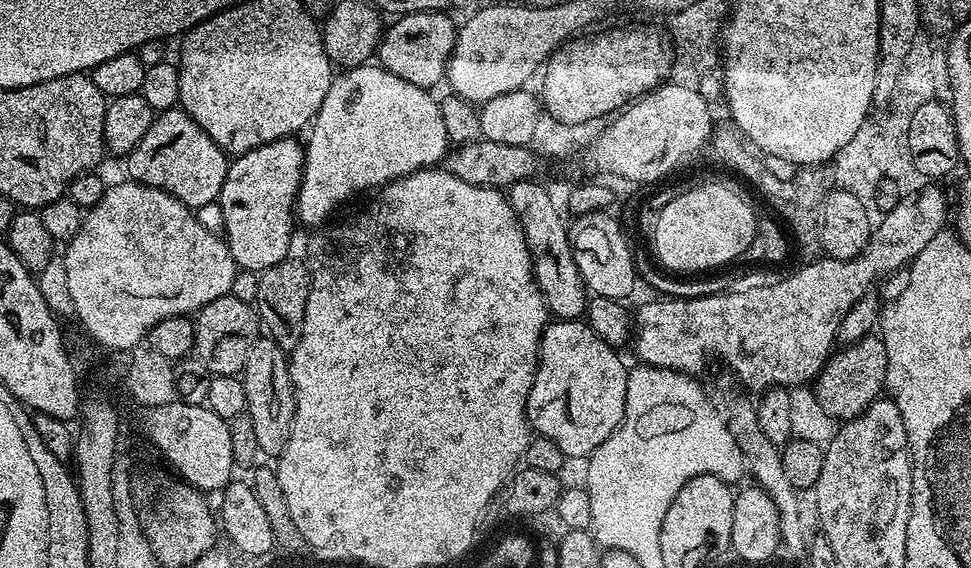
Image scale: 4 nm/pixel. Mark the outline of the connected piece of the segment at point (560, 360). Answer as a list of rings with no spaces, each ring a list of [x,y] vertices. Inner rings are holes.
[[[553,319],[540,339],[540,362],[536,365],[534,386],[530,386],[528,395],[528,423],[531,431],[537,436],[550,438],[550,442],[562,450],[565,458],[591,456],[592,451],[602,446],[602,442],[606,442],[606,438],[610,438],[610,434],[614,434],[616,427],[624,420],[629,369],[624,368],[620,355],[617,349],[602,342],[602,338],[598,338],[598,334],[594,334],[594,330],[583,319]]]

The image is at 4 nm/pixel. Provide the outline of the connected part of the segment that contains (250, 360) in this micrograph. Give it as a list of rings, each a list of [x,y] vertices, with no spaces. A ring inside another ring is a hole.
[[[258,338],[244,363],[242,379],[246,390],[246,411],[250,422],[254,422],[254,434],[258,438],[260,451],[265,457],[268,455],[272,456],[271,458],[276,458],[279,457],[282,450],[286,450],[286,442],[290,442],[290,434],[294,426],[296,395],[294,394],[294,386],[288,369],[289,359],[289,353],[282,351],[278,346],[278,342],[274,342],[271,338]]]

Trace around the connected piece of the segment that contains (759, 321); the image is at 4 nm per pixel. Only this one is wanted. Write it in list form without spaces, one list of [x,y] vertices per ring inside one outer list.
[[[928,182],[923,186],[917,187],[915,190],[908,193],[907,196],[900,197],[898,206],[894,206],[894,210],[883,213],[879,217],[878,223],[872,229],[872,235],[868,237],[868,245],[860,251],[860,255],[854,260],[833,260],[831,258],[819,258],[813,264],[808,264],[805,268],[800,268],[797,272],[792,272],[789,276],[784,276],[781,280],[775,280],[772,276],[767,276],[767,271],[756,270],[753,276],[744,276],[737,282],[733,288],[728,288],[725,292],[720,292],[717,296],[696,296],[693,300],[664,300],[661,303],[659,299],[653,298],[648,303],[641,303],[639,305],[640,313],[635,313],[634,316],[634,344],[636,340],[636,352],[640,355],[639,359],[645,364],[650,366],[658,366],[659,368],[669,368],[675,372],[687,372],[689,374],[700,374],[701,361],[705,360],[705,351],[713,352],[716,354],[719,352],[732,363],[732,368],[736,368],[736,371],[732,374],[737,381],[745,384],[748,388],[760,388],[759,390],[767,390],[773,386],[778,388],[792,389],[797,386],[807,385],[809,382],[815,381],[819,376],[821,370],[833,351],[836,341],[836,331],[838,330],[840,323],[846,316],[847,312],[851,310],[856,302],[864,295],[873,291],[874,285],[881,278],[887,278],[892,273],[898,271],[900,268],[911,265],[912,259],[926,247],[926,242],[930,242],[930,238],[934,238],[945,227],[944,224],[949,223],[950,220],[950,196],[943,192],[940,188],[935,188],[935,183]]]

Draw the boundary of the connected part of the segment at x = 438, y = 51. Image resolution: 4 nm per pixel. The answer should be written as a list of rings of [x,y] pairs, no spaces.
[[[447,11],[423,12],[401,16],[392,22],[396,24],[389,23],[378,49],[380,67],[390,70],[390,74],[398,74],[398,78],[406,78],[406,82],[414,82],[414,86],[435,89],[435,84],[445,79],[448,60],[456,45],[458,24],[448,15]]]

